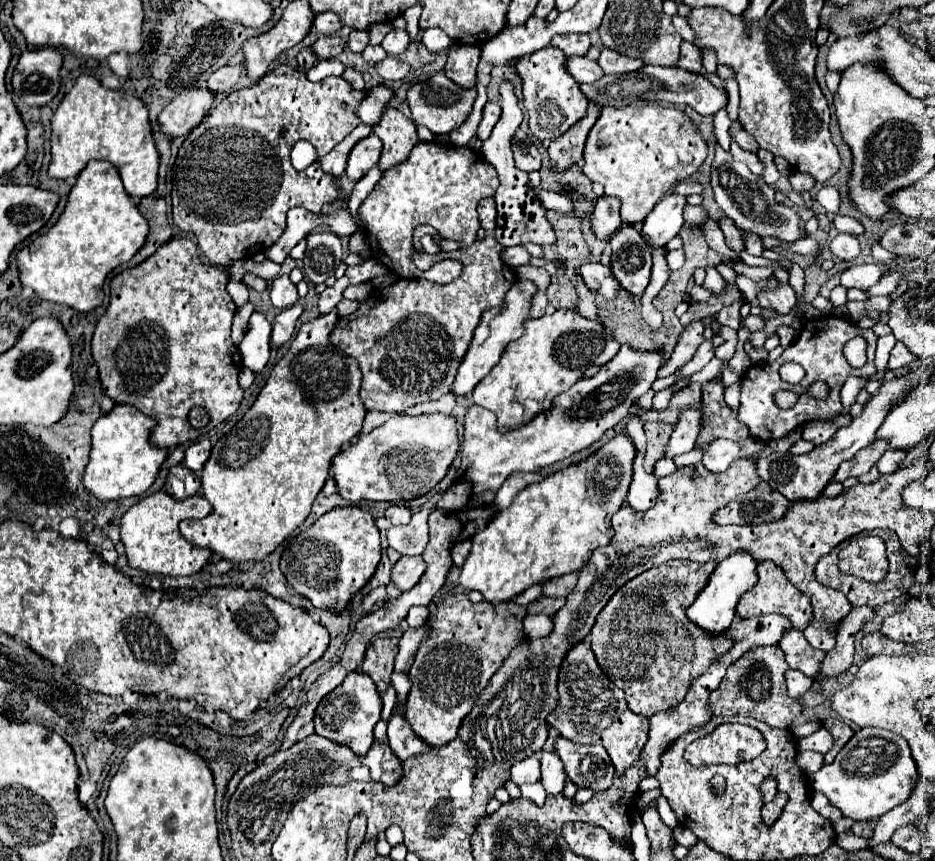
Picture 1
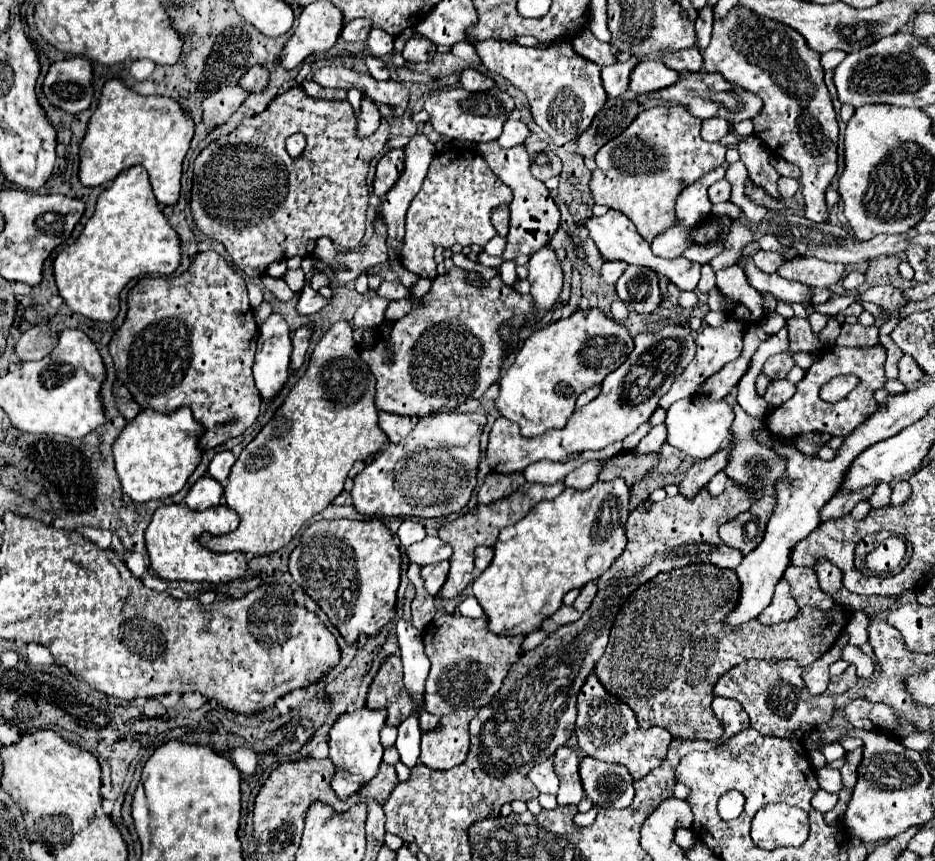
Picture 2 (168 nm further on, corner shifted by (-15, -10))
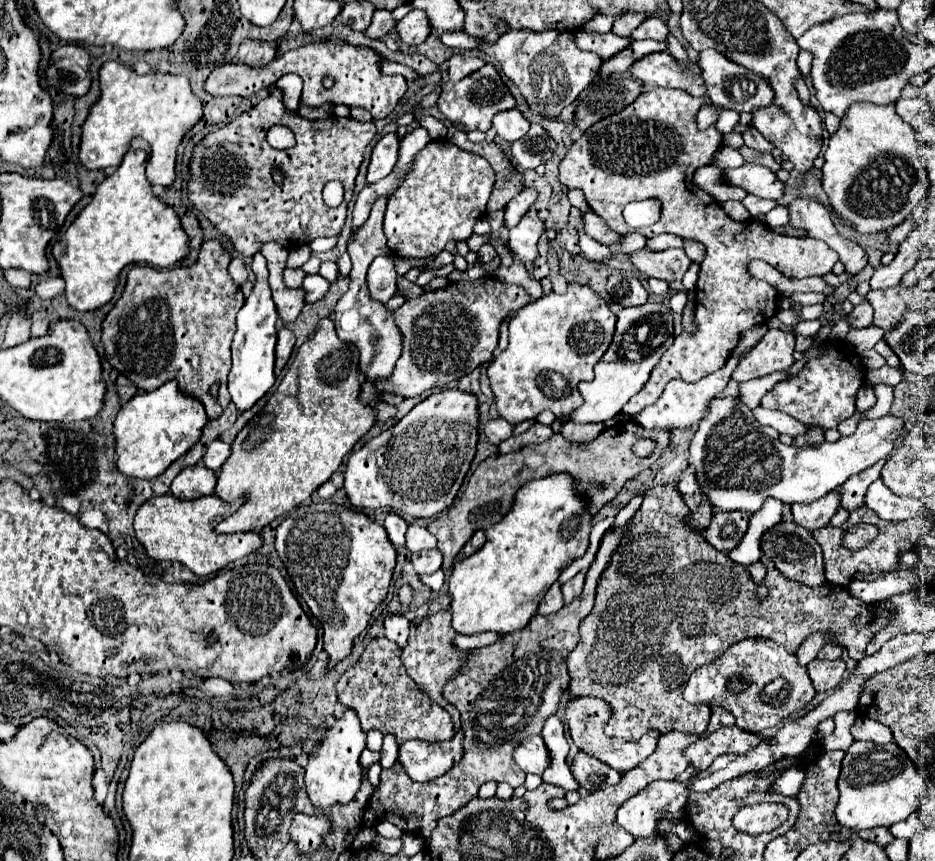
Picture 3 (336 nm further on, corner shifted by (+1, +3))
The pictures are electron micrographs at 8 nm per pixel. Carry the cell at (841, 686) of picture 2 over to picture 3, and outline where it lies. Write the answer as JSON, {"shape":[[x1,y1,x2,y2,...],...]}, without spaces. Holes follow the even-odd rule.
{"shape":[[838,658,838,660,812,660,808,664,808,674,812,678,816,692,828,692,828,690,836,688,842,680,844,670,846,670,846,664,842,658]]}

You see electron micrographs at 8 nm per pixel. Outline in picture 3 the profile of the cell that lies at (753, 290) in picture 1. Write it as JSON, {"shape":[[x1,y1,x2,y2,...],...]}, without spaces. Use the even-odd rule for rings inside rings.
{"shape":[[798,320,794,324,794,332,802,334,802,336,816,336,820,326,822,326,820,320]]}

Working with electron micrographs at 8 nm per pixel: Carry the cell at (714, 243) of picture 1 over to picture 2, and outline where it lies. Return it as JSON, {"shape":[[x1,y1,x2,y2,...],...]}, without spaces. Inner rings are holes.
{"shape":[[742,259,740,265,744,267,746,277,756,291,772,293,778,301,784,301,784,303,808,303,808,301,812,301,812,289,808,285,802,285,798,281,790,281,790,279,782,279,776,273,768,275,768,273,760,271,752,259]]}

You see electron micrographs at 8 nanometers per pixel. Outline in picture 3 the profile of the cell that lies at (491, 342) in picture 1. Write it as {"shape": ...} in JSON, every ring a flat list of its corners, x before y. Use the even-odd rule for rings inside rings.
{"shape":[[530,208,522,220,518,222,518,226,514,226,508,232,508,246,512,250,512,254,526,266,532,268,534,260,538,258,538,240,544,232,544,224,538,218,536,208]]}

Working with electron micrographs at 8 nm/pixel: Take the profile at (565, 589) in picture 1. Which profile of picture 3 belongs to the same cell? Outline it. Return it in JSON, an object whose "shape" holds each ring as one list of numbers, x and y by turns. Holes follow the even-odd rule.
{"shape":[[578,572,572,580,568,580,566,584,562,584,562,594,564,594,566,604,582,594,582,586,584,586,584,572]]}

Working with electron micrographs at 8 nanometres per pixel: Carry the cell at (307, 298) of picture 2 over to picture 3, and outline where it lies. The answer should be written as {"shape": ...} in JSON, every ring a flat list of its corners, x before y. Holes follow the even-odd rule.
{"shape":[[306,276,302,282,306,302,316,302,316,300,324,298,324,294,328,292,328,286,330,286,330,282,326,282,322,276]]}

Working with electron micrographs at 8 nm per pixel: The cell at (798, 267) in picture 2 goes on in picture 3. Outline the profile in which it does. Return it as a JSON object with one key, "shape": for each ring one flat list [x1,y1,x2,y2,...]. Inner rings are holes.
{"shape":[[668,88,646,90,622,112,588,128,560,162,560,182,570,190,582,190,588,206,622,236,636,230,646,238,670,232,682,238,694,238,708,248,696,284,696,332,682,332,672,348,664,352,646,386,622,408,630,416,654,404,672,378,696,382,722,368,738,336,754,324,768,322,778,312,778,292,748,274,746,264,750,260,760,258,790,278,820,276,830,272,838,262,838,254,826,242,810,236,780,236,754,218,734,222,720,206,712,206,714,198,692,186,694,170,710,164,712,154,720,148,720,132,714,126,706,130,698,130,696,126,696,114,702,104,704,100,688,96,688,92],[646,198,658,198,662,202,660,220,648,228,628,226,622,218,624,206,632,200]]}

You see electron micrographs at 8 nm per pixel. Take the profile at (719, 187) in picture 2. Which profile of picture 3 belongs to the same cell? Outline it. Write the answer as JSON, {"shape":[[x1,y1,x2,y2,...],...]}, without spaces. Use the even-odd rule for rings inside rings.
{"shape":[[744,164,736,170,724,170,724,182,730,186,740,186,750,194,760,198,780,198,782,196,782,182,776,178,774,172,758,164]]}

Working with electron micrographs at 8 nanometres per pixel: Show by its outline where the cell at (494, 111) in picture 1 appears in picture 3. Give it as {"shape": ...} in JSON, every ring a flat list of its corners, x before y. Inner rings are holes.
{"shape":[[512,108,512,110,508,110,508,112,498,112,498,114,494,116,494,120,492,120,492,128,494,128,494,132,496,132,502,140,514,142,514,140,522,138,522,136,528,132,530,122,528,122,516,108]]}

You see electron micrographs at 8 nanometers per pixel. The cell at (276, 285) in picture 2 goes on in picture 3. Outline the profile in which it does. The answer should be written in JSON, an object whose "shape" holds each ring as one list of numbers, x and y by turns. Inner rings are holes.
{"shape":[[286,268,286,270,284,270,284,284,286,284,288,288,300,288,304,276,306,276,306,274,304,274,300,268,296,268,296,270]]}

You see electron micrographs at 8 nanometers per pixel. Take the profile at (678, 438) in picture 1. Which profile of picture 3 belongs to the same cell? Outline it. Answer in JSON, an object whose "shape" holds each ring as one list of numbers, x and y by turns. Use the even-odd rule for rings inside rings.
{"shape":[[734,356,730,358,720,370,704,376,702,380,698,382,684,382,684,380,670,380,666,384,666,390,662,392,662,396,648,408,644,408,640,414,634,416,634,422,652,430,652,428,664,428,664,430,674,430,674,428,680,428,680,430,688,430,690,426,698,426,700,420,704,420,704,416,708,414,708,404,712,402,712,398,716,398,728,384,730,380,730,374,732,370,736,368,736,364,740,362,740,356]]}

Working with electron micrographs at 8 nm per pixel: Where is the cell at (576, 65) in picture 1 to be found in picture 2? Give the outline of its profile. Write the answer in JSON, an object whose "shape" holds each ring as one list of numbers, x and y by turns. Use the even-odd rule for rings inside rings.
{"shape":[[632,57,626,63,616,63,610,67,602,67,602,81,608,97,620,97,630,83,630,73,634,67,644,61,644,57]]}

